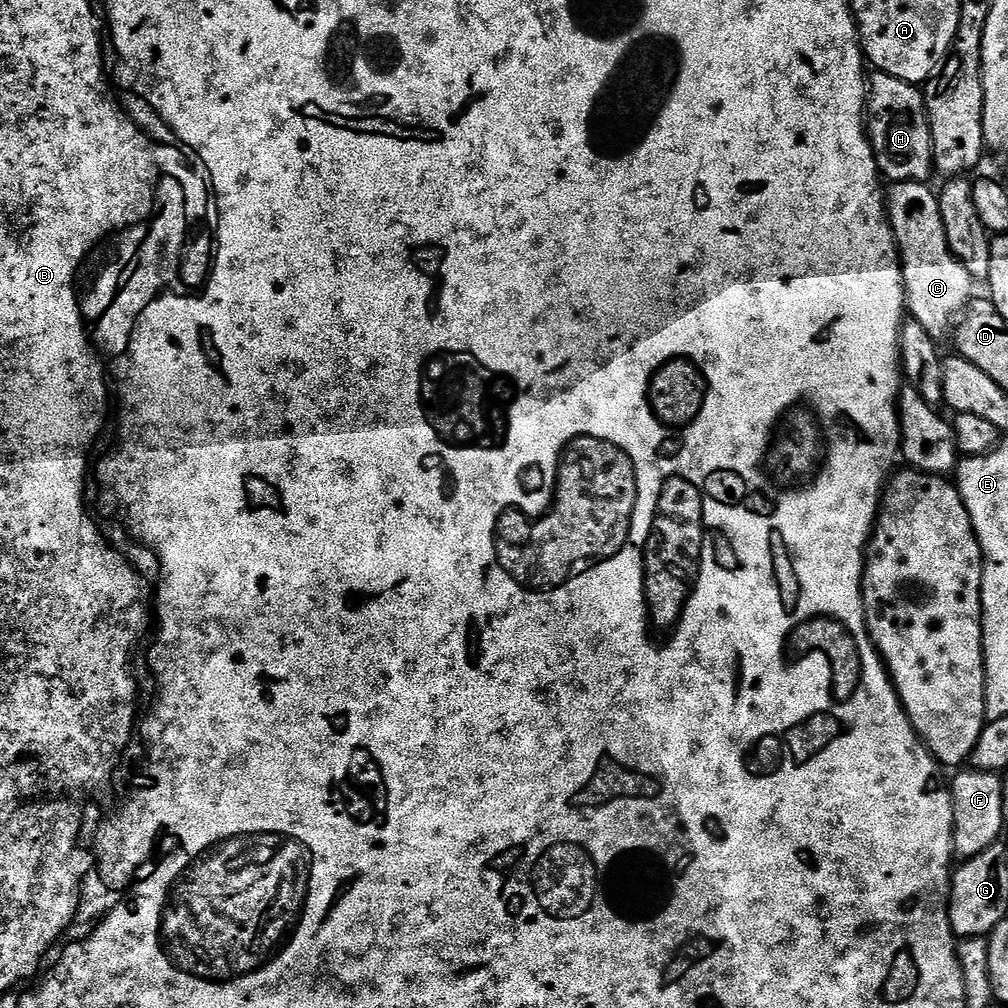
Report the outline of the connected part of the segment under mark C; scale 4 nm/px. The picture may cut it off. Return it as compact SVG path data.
M918 180L893 183L887 189L886 203L888 221L900 251L907 315L918 321L932 340L943 342L947 336L949 339L954 325L973 299L974 277L954 258L942 226L939 195L928 187L927 183Z

